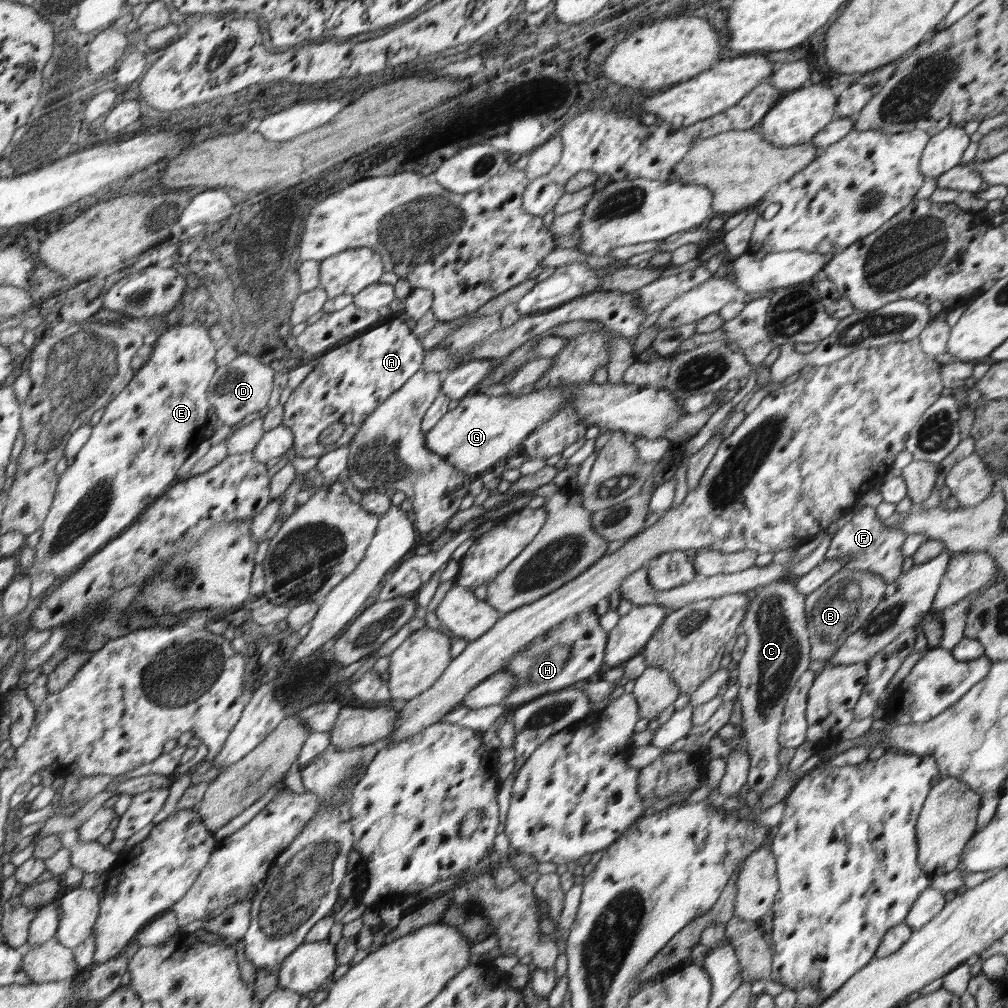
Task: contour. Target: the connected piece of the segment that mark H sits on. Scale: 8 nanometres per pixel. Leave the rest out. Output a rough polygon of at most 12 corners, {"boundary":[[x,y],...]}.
{"boundary":[[595,607],[502,668],[509,710],[594,676],[608,638]]}

